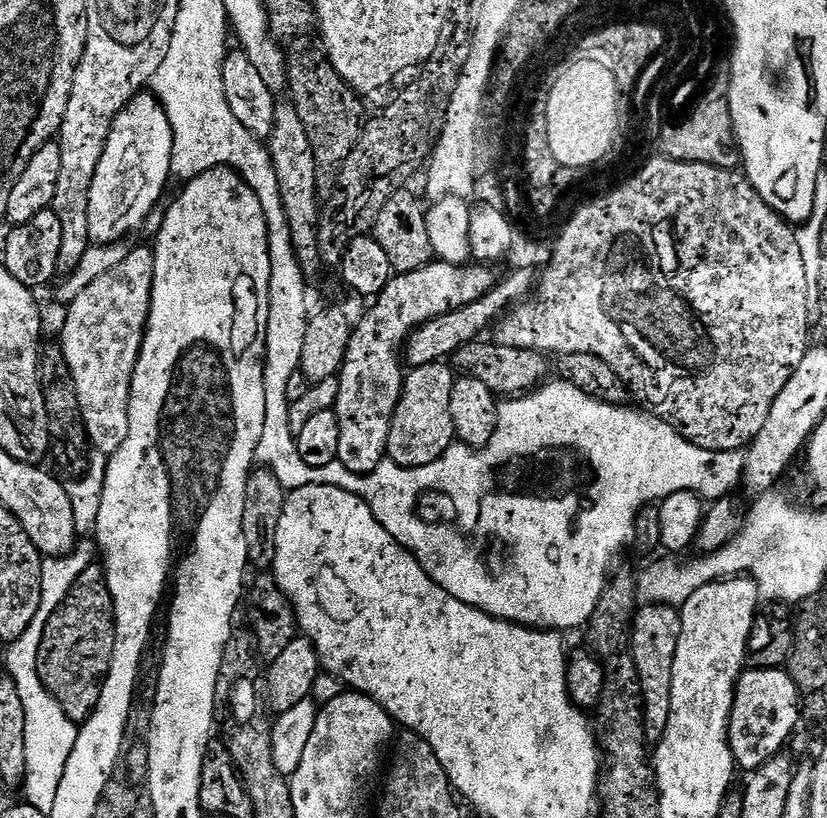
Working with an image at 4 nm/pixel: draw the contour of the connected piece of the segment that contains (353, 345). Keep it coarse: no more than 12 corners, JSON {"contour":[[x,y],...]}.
{"contour":[[433,260],[378,295],[353,327],[336,388],[388,380],[416,327],[478,301],[487,267]]}

